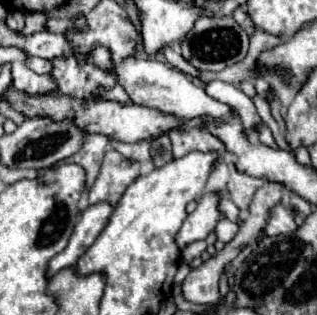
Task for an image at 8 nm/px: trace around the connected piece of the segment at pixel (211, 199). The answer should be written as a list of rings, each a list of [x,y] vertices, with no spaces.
[[[205,192],[195,208],[183,222],[179,234],[177,234],[177,244],[179,248],[185,248],[187,244],[195,240],[205,240],[217,226],[219,220],[225,218],[225,214],[219,210],[219,200],[221,194],[217,192]]]

